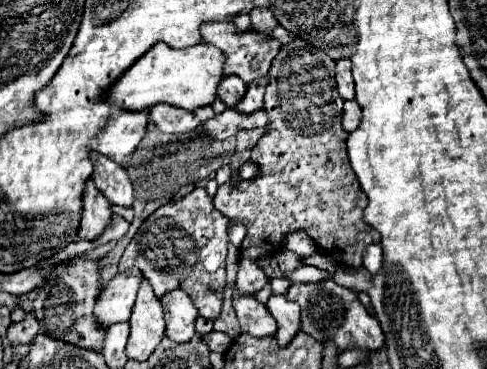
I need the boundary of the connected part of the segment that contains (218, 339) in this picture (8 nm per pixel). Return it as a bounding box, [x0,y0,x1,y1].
[203,331,231,353]

